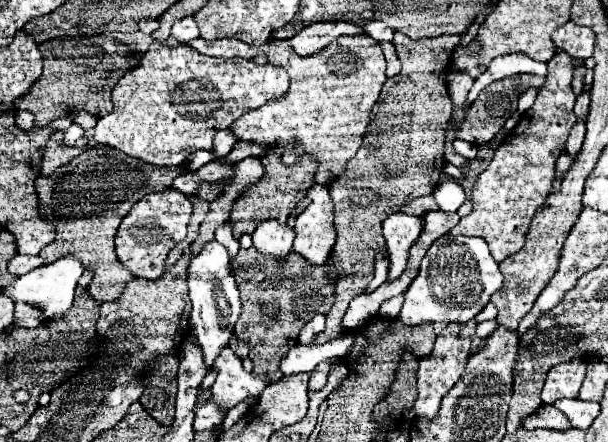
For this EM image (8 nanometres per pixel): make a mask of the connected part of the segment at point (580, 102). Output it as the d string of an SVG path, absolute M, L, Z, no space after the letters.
M581 92L577 96L577 102L575 102L575 116L577 118L585 118L589 114L589 92Z

